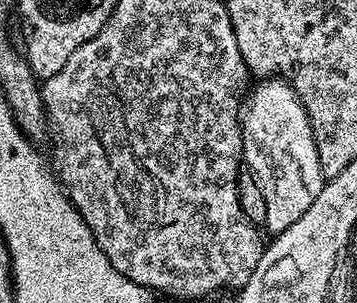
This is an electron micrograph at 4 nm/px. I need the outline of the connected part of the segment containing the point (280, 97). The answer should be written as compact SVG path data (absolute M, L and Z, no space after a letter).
M265 78L255 84L248 89L241 109L241 158L267 202L264 231L276 234L287 230L311 207L327 178L319 166L311 122L290 84L280 78Z

